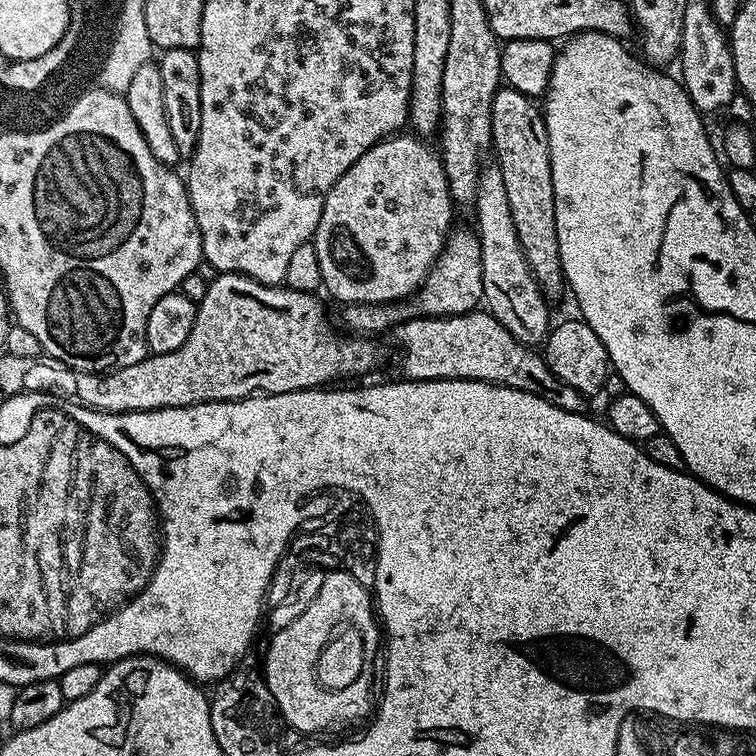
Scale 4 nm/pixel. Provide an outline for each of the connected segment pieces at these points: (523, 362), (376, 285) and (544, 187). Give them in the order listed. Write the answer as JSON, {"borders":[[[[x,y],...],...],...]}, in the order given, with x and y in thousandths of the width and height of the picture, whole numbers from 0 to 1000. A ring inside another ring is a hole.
{"borders":[[[[644,410],[612,413],[604,418],[549,418],[520,434],[516,448],[524,454],[524,466],[529,470],[528,496],[537,503],[636,503],[644,508],[667,508],[680,516],[690,516],[738,537],[738,542],[772,545],[774,525],[759,511],[749,511],[733,489],[720,478],[718,470],[708,459],[683,450],[664,426],[659,426]]],[[[525,177],[512,185],[501,185],[447,241],[442,241],[439,254],[450,265],[462,265],[466,270],[435,267],[426,272],[427,288],[421,294],[415,321],[421,331],[421,352],[426,352],[426,381],[442,396],[456,402],[499,402],[517,397],[533,397],[544,393],[565,368],[573,347],[582,340],[593,308],[599,306],[598,280],[601,271],[593,250],[593,237],[587,229],[587,213],[575,194],[566,192],[565,184],[550,177]],[[513,238],[524,250],[519,265],[524,270],[512,270],[513,254],[508,247]]],[[[664,114],[656,122],[651,136],[651,194],[664,241],[669,241],[669,262],[675,262],[675,278],[680,302],[688,311],[693,336],[698,340],[708,365],[720,365],[714,374],[721,388],[735,386],[747,374],[741,357],[741,344],[725,344],[714,333],[741,333],[738,304],[735,303],[735,274],[733,272],[733,241],[728,225],[725,173],[713,142],[685,119]]]]}

